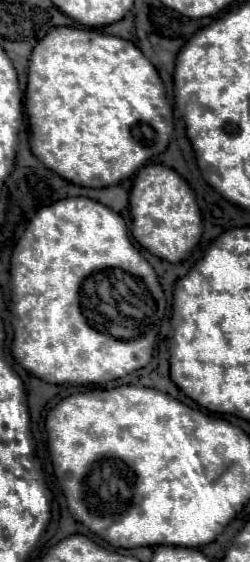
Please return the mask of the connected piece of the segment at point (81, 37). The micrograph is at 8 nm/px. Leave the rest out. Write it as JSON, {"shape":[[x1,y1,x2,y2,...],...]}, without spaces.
{"shape":[[53,27,33,49,31,57,29,57,29,73,27,73,27,91,25,91,25,111,27,111,27,119,29,119,29,145,35,157,39,157,51,171,55,171,57,175,61,175,63,179,67,179,69,183,81,185,81,187,109,187,115,183,121,183,129,177,135,175,135,171,139,167,143,167,143,163,159,153,165,151,167,143,169,143,169,135,173,131,173,115,171,115,171,105,167,103,165,97,165,87,161,83,161,77,157,73,157,69,151,65,151,61,141,53,141,49,137,45,133,45,131,41,125,41,121,37,113,37,113,35,105,35,97,29,75,29,75,27]]}

